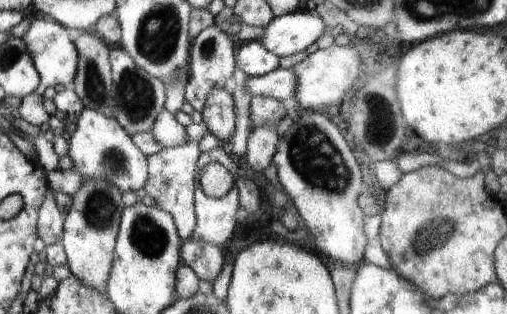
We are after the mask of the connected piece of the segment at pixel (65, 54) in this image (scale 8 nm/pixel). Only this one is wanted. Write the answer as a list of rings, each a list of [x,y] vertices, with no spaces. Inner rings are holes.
[[[35,17],[27,19],[30,20],[30,23],[22,39],[29,51],[31,62],[40,76],[39,86],[37,86],[34,93],[44,96],[47,87],[57,86],[57,84],[65,86],[66,89],[72,88],[72,82],[76,75],[78,52],[74,42],[69,39],[69,32],[55,19],[47,20],[47,18]]]

